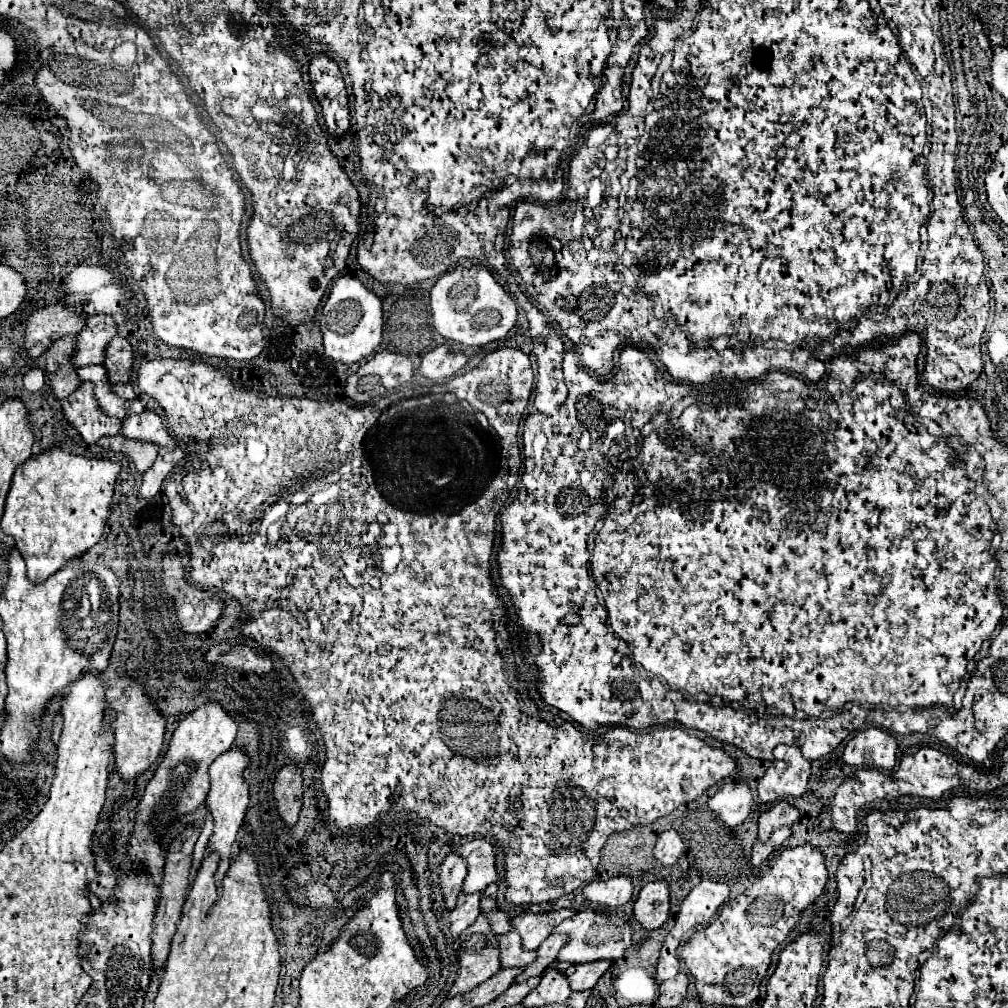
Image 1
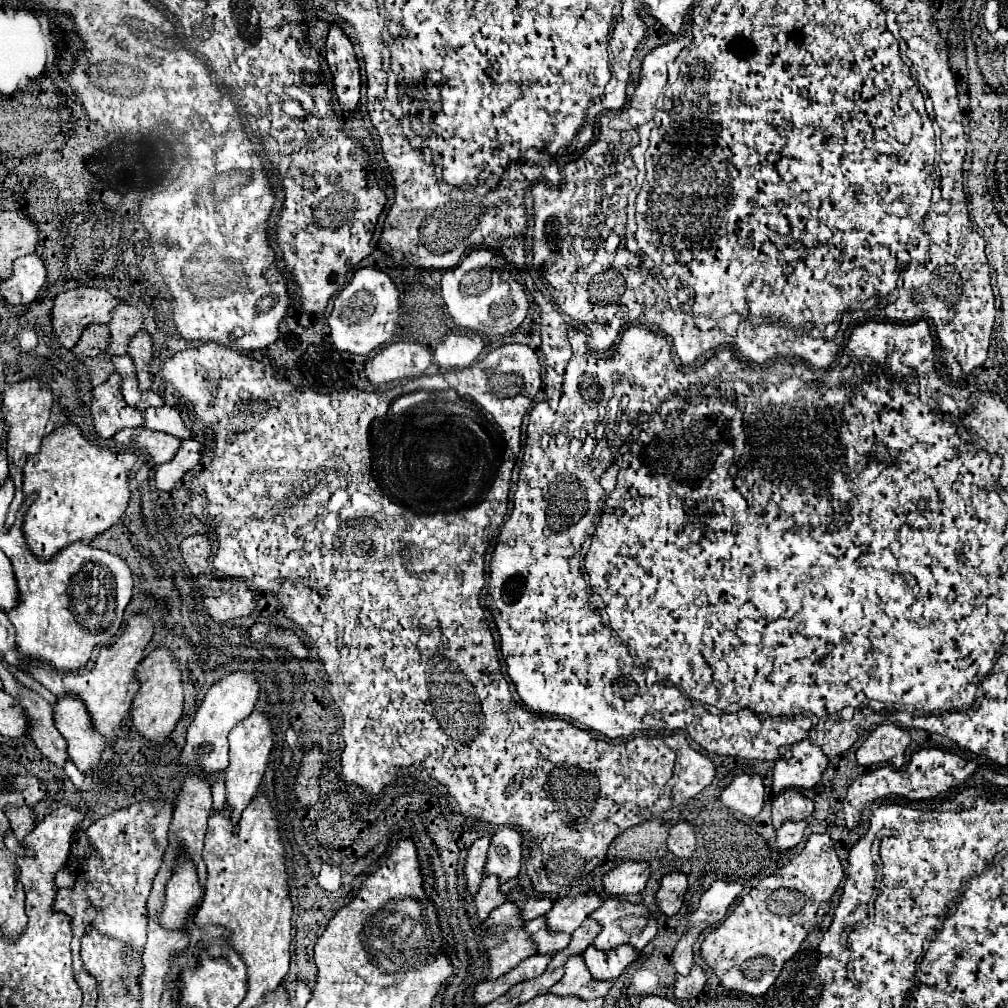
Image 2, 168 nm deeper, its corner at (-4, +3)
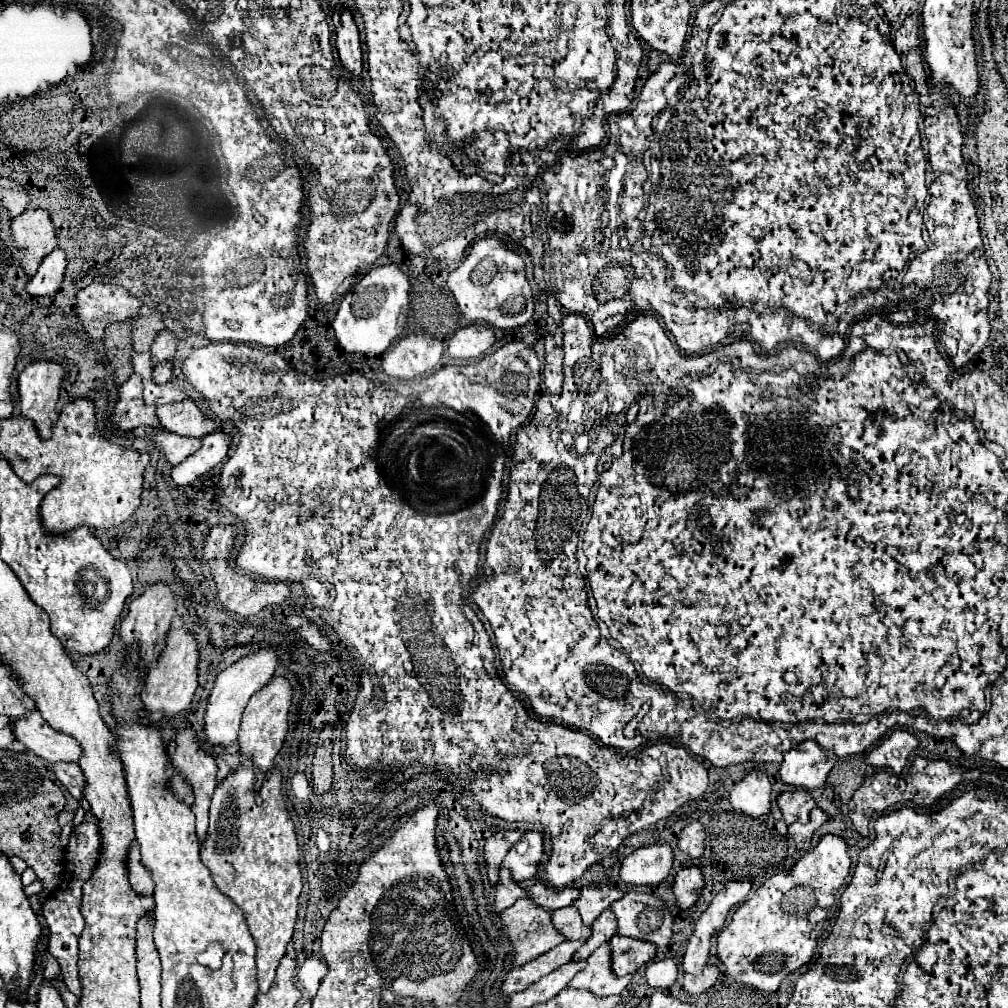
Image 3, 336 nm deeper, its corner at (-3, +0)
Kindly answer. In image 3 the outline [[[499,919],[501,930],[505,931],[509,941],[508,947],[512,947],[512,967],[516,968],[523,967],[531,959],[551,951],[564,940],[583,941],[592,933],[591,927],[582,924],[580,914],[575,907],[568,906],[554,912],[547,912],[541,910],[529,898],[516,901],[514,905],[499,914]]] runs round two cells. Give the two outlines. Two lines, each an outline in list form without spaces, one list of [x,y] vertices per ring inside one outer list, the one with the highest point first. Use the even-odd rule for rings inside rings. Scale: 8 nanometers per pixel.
[[[529,898],[516,901],[514,905],[499,914],[499,919],[501,930],[505,931],[509,941],[508,947],[512,947],[512,967],[523,967],[531,959],[551,951],[565,940],[564,936],[552,925],[551,912],[541,910]]]
[[[572,906],[551,912],[551,921],[567,941],[583,941],[588,939],[592,933],[591,927],[582,924],[578,910]]]

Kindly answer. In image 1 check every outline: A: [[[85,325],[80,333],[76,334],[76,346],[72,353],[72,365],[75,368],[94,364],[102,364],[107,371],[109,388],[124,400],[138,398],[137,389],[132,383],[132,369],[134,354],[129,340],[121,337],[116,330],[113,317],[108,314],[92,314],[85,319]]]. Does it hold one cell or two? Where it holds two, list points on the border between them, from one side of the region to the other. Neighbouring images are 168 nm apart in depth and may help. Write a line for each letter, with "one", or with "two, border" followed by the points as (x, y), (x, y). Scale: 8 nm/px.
A: two, border (117, 334), (108, 342), (104, 349), (102, 364)

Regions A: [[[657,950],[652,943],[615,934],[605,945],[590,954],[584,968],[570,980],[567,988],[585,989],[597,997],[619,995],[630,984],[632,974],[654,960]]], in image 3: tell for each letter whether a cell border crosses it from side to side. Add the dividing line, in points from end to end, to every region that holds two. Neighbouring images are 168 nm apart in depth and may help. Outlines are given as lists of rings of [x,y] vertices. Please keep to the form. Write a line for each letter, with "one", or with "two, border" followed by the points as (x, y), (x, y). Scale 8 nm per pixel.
A: two, border (604, 945), (608, 948), (609, 952), (608, 968), (610, 971), (618, 976), (631, 974)

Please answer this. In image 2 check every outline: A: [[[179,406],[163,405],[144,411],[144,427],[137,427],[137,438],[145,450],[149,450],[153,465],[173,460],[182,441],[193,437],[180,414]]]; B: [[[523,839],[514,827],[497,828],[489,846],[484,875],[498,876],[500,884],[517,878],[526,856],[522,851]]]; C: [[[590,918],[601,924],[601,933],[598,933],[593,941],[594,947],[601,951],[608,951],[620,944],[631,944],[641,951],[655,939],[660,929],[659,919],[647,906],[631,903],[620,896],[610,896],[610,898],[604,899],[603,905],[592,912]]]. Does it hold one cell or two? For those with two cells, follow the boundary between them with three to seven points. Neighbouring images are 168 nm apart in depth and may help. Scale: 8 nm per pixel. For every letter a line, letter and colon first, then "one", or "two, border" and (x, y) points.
A: two, border (144, 427), (164, 431), (174, 435), (181, 441)
B: one
C: one

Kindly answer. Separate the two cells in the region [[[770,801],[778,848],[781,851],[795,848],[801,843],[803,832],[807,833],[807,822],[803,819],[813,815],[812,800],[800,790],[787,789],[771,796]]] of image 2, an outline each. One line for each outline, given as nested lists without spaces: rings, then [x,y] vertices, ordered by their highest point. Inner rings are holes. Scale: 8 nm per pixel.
[[[787,789],[781,794],[771,796],[770,801],[774,830],[781,828],[785,821],[800,821],[813,815],[812,800],[805,797],[800,790]]]
[[[788,820],[783,823],[781,828],[776,829],[776,843],[781,851],[795,848],[801,843],[803,832],[807,833],[807,822],[805,820]]]

